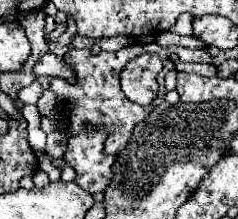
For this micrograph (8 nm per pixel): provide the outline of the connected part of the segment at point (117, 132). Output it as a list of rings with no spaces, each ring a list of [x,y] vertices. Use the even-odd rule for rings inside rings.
[[[150,43],[150,45],[126,45],[122,47],[120,51],[100,51],[98,55],[92,55],[90,49],[68,49],[68,53],[64,55],[66,63],[72,67],[74,71],[74,77],[76,81],[66,81],[64,77],[52,77],[50,81],[50,91],[56,93],[58,101],[62,103],[68,103],[70,107],[70,113],[68,113],[68,125],[66,125],[66,131],[68,135],[70,133],[82,133],[82,125],[86,125],[86,121],[90,121],[90,125],[102,125],[102,129],[106,129],[106,153],[110,155],[116,155],[120,149],[124,149],[126,141],[130,139],[130,133],[134,129],[134,125],[138,125],[150,111],[154,105],[160,105],[164,101],[164,95],[166,95],[166,89],[164,89],[164,83],[162,83],[162,77],[176,67],[176,59],[182,59],[182,61],[194,61],[194,63],[212,63],[212,55],[208,53],[206,47],[202,49],[188,49],[188,47],[180,47],[180,45],[174,45],[174,47],[160,47],[158,43]],[[146,51],[158,51],[162,63],[164,63],[164,69],[160,71],[160,89],[158,89],[158,97],[152,105],[136,105],[132,103],[120,89],[120,71],[122,67],[146,53]]]

